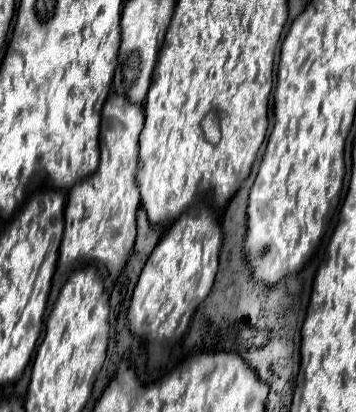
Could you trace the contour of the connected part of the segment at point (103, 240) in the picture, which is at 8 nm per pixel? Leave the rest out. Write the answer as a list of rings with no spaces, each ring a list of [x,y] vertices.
[[[111,95],[103,107],[103,121],[101,121],[101,135],[99,135],[99,145],[101,145],[101,163],[97,167],[97,171],[89,177],[79,181],[71,193],[69,193],[69,201],[65,207],[65,233],[63,233],[63,241],[59,247],[59,261],[57,261],[57,273],[69,273],[69,267],[77,261],[77,259],[97,259],[101,261],[107,271],[111,275],[119,275],[129,259],[129,255],[133,253],[133,245],[135,245],[135,215],[139,209],[139,185],[135,181],[137,175],[137,155],[139,155],[139,135],[143,129],[143,107],[141,105],[133,105],[127,103],[127,99],[123,95]]]

